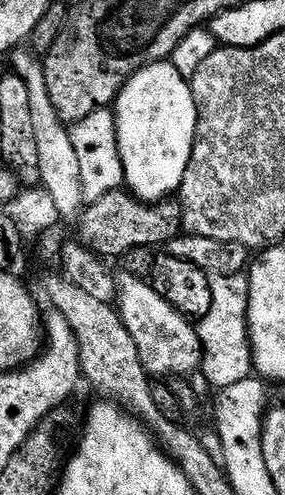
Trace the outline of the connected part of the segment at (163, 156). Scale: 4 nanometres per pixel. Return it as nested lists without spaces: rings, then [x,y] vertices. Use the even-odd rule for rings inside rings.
[[[171,60],[156,61],[132,74],[114,102],[117,150],[120,153],[124,180],[133,197],[144,203],[159,203],[177,192],[186,175],[194,147],[196,104],[189,78],[182,76]]]

